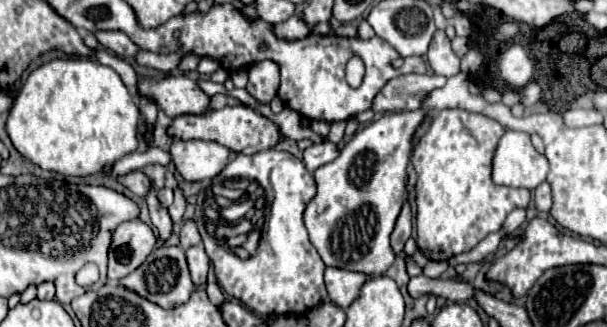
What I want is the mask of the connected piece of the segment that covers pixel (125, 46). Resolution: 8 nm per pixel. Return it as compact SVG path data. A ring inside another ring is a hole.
M97 31L95 37L105 49L113 51L121 59L129 59L141 51L123 31Z

